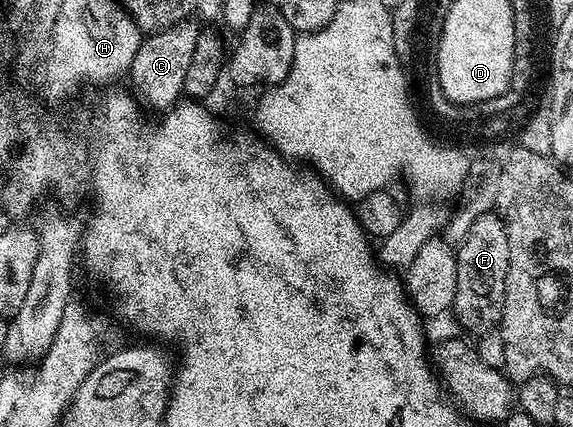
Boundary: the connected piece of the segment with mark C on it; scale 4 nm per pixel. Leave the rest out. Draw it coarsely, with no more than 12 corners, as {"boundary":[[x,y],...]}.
{"boundary":[[178,22],[144,39],[132,93],[161,112],[184,91],[199,34]]}

